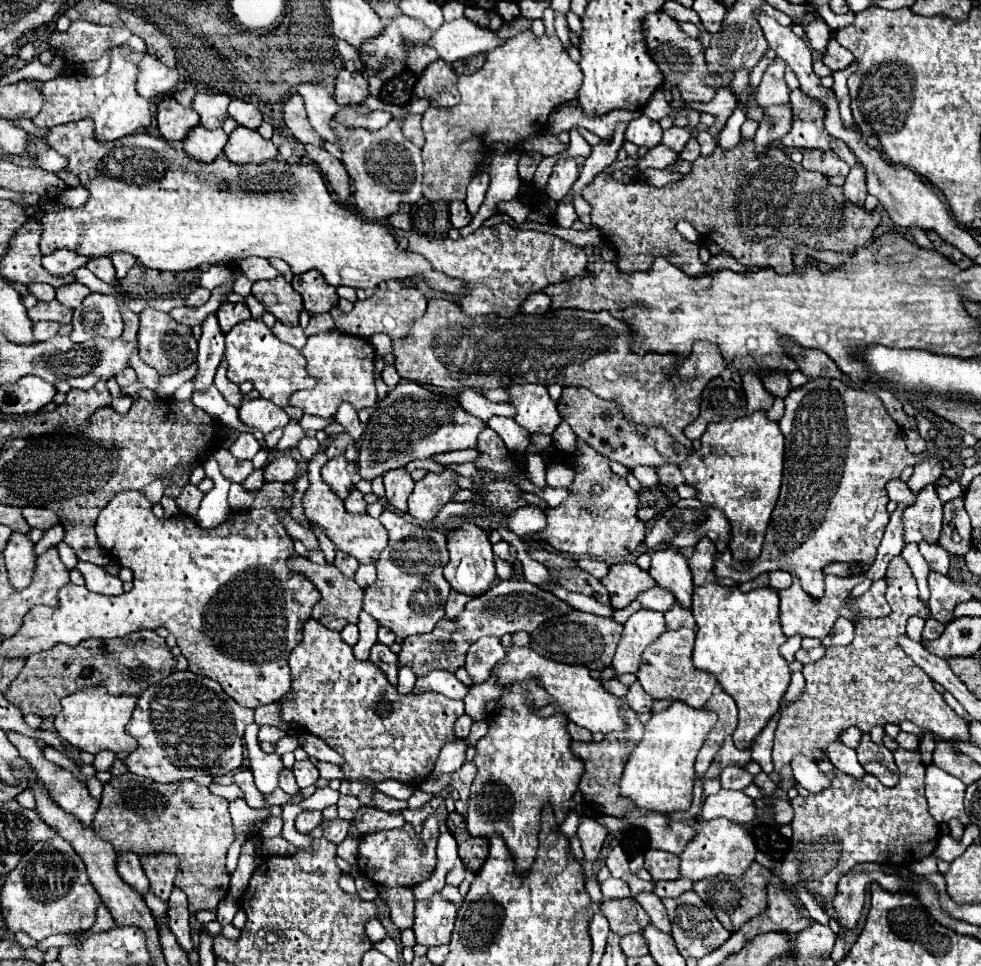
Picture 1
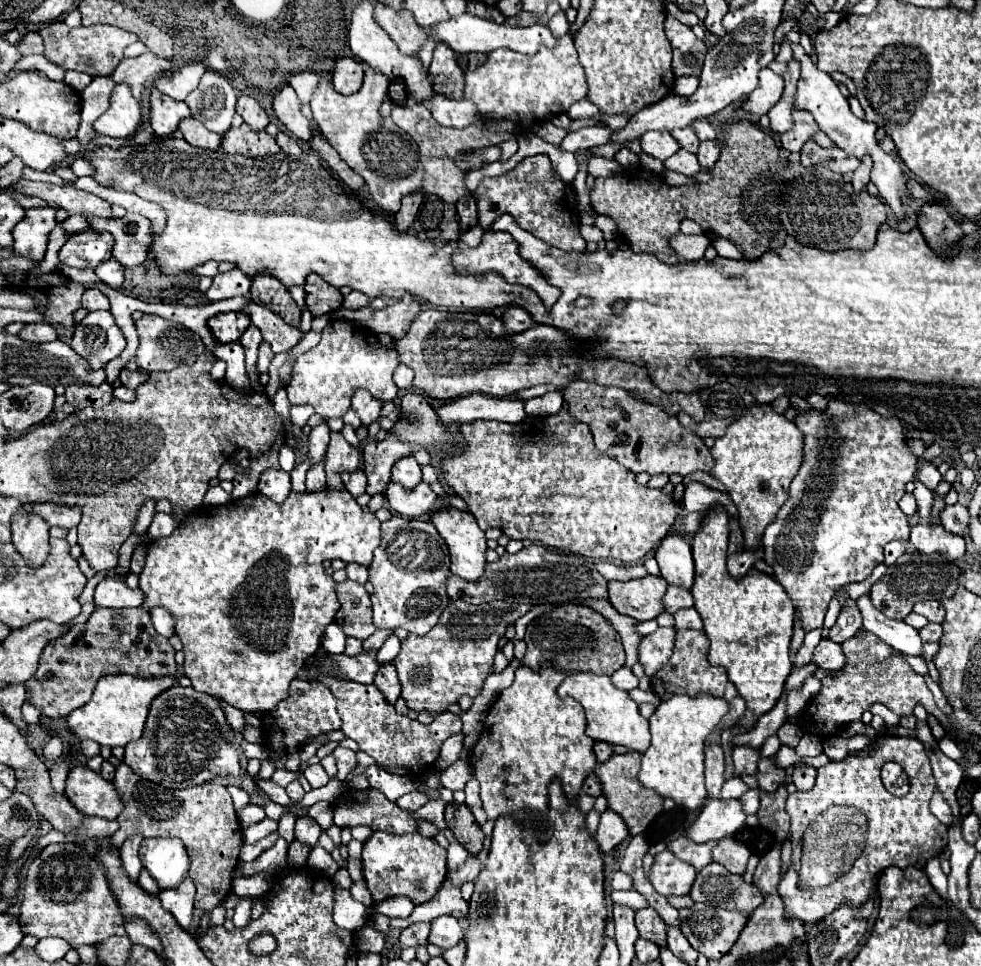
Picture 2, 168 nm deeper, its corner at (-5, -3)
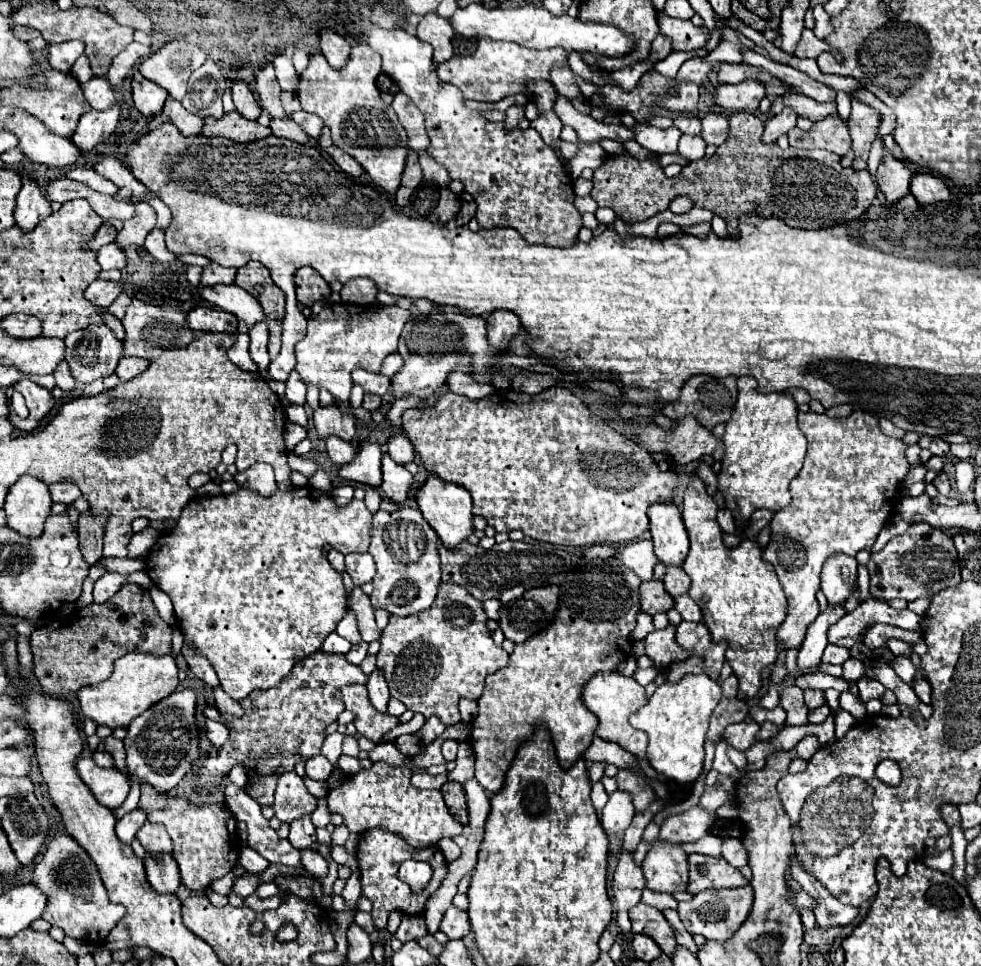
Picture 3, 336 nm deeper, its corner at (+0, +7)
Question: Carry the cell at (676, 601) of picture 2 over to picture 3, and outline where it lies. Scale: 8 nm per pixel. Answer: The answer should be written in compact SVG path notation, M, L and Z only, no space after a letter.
M669 566L669 568L667 568L667 574L665 574L665 578L663 578L663 584L665 584L665 590L667 590L673 598L677 598L677 596L681 596L681 594L687 594L689 588L691 588L689 576L685 574L683 568L677 568L677 566Z

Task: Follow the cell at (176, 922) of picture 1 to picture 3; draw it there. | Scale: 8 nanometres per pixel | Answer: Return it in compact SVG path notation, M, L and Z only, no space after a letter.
M147 854L145 870L149 884L157 894L177 894L181 886L181 874L173 856L163 856L161 862L157 862Z

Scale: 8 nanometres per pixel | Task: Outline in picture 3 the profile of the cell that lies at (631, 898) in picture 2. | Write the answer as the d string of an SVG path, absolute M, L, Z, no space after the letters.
M645 888L645 890L643 890L641 902L651 904L651 906L655 906L657 910L665 910L665 908L673 908L673 910L675 910L675 908L677 908L677 902L673 900L673 896L671 896L671 894L653 892L653 890L649 890L649 888Z

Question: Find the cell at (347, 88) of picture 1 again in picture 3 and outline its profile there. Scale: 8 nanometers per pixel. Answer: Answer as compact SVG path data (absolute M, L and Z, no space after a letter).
M333 30L321 32L321 50L323 50L323 56L327 58L329 66L335 70L341 70L351 56L351 46Z

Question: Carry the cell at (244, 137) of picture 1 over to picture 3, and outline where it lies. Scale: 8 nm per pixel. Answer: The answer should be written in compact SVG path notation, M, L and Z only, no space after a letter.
M231 112L225 114L221 120L205 120L203 136L223 136L233 142L253 142L271 136L271 130L269 126L265 128L253 120L243 118L239 112Z

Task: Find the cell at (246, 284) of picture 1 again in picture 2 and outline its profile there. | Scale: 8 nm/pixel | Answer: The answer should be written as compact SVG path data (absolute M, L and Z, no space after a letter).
M238 268L226 274L214 276L214 282L210 290L206 292L206 298L210 302L218 302L224 298L234 298L234 296L246 296L250 290L250 278L242 274Z

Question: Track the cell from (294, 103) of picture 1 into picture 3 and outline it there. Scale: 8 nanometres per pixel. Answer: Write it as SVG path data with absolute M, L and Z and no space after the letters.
M265 64L263 70L257 72L255 80L257 80L255 90L259 92L261 108L267 110L271 118L289 118L289 114L285 112L285 108L281 104L281 86L275 76L273 64Z

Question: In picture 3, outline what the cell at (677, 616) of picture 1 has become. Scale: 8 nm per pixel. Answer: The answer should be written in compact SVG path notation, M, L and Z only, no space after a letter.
M687 594L675 598L675 610L681 614L683 620L693 620L693 622L699 622L701 620L699 606Z

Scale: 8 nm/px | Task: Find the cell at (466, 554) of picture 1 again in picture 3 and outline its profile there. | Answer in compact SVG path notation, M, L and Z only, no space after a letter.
M429 476L425 480L425 484L419 488L415 498L417 498L419 510L423 512L423 516L431 524L431 528L437 532L437 536L441 538L445 548L449 548L449 550L457 548L461 542L465 542L475 532L475 528L473 528L473 512L471 512L471 508L473 508L471 506L471 496L463 486L443 482L439 478Z

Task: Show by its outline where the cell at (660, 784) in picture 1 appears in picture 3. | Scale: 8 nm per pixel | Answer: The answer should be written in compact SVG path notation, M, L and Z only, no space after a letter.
M687 674L677 684L661 684L649 702L631 716L631 724L649 736L647 760L669 780L679 784L693 784L703 768L703 742L709 726L709 716L721 700L721 686L707 674Z

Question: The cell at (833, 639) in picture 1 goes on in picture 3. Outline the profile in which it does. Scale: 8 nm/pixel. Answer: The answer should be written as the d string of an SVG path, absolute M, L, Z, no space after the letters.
M833 556L825 562L825 570L821 574L821 592L827 596L831 608L845 606L847 598L857 584L857 560L851 556Z

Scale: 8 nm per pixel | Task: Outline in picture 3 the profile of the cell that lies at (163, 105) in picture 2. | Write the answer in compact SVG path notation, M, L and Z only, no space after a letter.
M141 72L133 74L133 102L143 116L157 116L163 110L167 98L167 90L147 80Z

